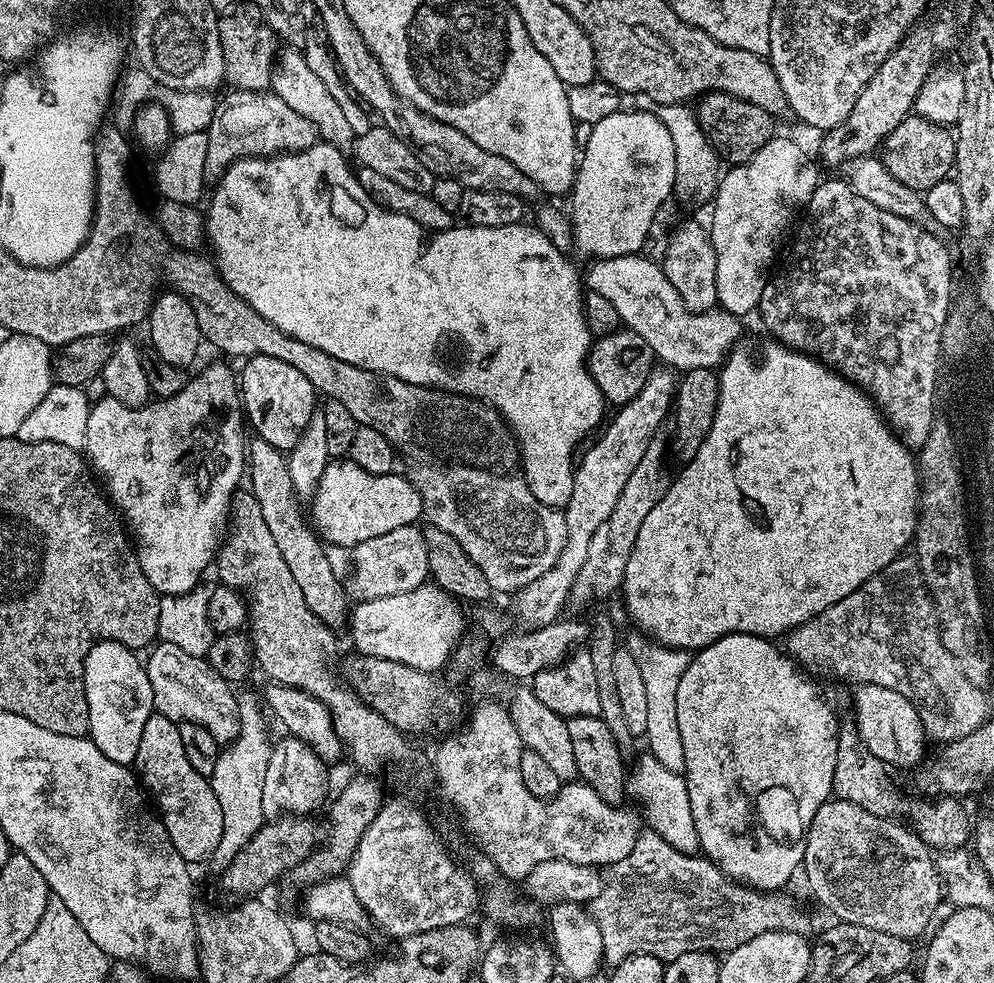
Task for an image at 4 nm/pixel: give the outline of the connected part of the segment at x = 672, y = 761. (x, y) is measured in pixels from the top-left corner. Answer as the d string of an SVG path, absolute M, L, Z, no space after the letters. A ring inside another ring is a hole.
M632 630L626 641L629 652L634 654L634 662L642 674L642 683L646 685L646 730L643 739L648 740L647 751L666 770L683 773L686 753L682 751L682 734L678 734L678 682L682 682L682 674L686 674L690 656L683 648L668 648L665 644L657 644L651 636L645 636L639 630Z

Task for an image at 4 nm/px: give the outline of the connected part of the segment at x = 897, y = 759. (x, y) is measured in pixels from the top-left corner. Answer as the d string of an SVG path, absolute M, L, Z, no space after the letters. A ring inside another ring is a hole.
M860 684L856 692L856 732L862 743L868 747L868 756L883 760L885 765L912 764L916 766L925 759L924 723L916 705L902 694L886 690L886 686ZM924 756L924 757L923 757Z

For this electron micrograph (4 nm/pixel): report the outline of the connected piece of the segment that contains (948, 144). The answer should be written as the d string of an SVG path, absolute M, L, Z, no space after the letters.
M910 114L883 140L882 161L902 186L910 186L910 190L923 194L930 190L930 186L949 179L956 162L956 142L945 125Z

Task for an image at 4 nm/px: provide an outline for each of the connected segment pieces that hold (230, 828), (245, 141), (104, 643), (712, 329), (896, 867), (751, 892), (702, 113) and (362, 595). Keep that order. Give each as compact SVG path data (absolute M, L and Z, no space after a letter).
M248 692L239 693L236 702L240 715L238 738L234 738L231 744L221 751L214 766L214 774L210 778L214 794L217 795L222 808L224 825L222 840L210 859L211 866L216 867L216 870L230 866L236 855L250 842L250 838L254 838L254 834L258 834L260 827L266 823L262 810L262 782L266 782L266 766L272 753L273 741L268 740L268 728L264 725L265 713L262 711L261 701L257 697L256 700Z
M232 90L229 93L228 100L221 99L217 103L216 113L212 115L212 121L208 127L209 146L206 153L206 177L219 178L235 160L243 160L249 156L274 156L300 152L304 148L312 148L318 143L314 122L310 122L310 118L296 113L292 107L286 106L286 102L282 102L282 98L278 98L275 92L271 90L263 92Z
M97 640L84 659L84 689L90 714L88 736L110 762L129 766L135 765L142 730L154 712L148 669L136 656L139 655L133 649L116 640Z
M644 254L631 256L615 256L614 258L596 258L591 261L592 265L582 276L587 291L594 294L602 294L610 306L614 306L616 319L627 331L634 334L642 334L646 342L650 342L650 350L653 357L661 365L667 366L677 373L683 374L699 368L719 369L723 365L729 352L737 347L736 339L740 336L741 321L723 310L711 312L689 312L685 308L678 290L666 278L663 267L652 260L647 260Z
M829 798L825 804L819 808L814 814L814 818L810 822L808 832L804 835L804 862L802 865L802 876L808 879L808 888L816 895L816 900L820 904L825 904L830 911L836 915L837 921L845 924L857 924L858 926L870 926L870 930L882 930L886 934L894 934L900 936L904 940L911 941L912 936L920 936L924 931L929 931L928 923L932 920L932 915L936 912L940 900L942 904L942 881L936 871L936 861L933 853L927 844L923 844L911 827L903 828L900 824L895 824L895 819L887 816L875 816L870 814L870 810L866 810L862 806L852 804L848 800L839 798Z
M650 830L641 831L640 837L634 842L634 850L630 850L630 854L626 854L626 858L622 858L622 862L611 865L606 872L606 883L603 885L602 899L599 901L600 912L595 913L598 922L598 930L602 930L602 942L604 943L604 964L615 966L621 964L626 958L630 958L636 952L652 952L656 947L676 948L672 950L684 950L690 952L710 952L713 954L727 954L733 952L738 946L742 946L746 942L750 942L750 938L754 938L758 934L766 934L767 932L799 932L807 933L808 916L802 909L798 908L794 901L787 900L786 897L780 896L784 894L765 894L759 888L749 888L737 881L729 878L726 873L718 867L713 860L709 860L703 854L691 856L690 854L682 854L678 850L674 850L672 846L666 842L662 842L662 838L658 838L658 834L654 834Z
M725 92L704 93L695 101L694 111L698 126L712 143L716 155L732 166L754 158L754 154L758 154L758 150L762 150L762 146L766 146L766 142L770 142L777 131L777 121L766 110L762 110L762 106L754 106L754 102L746 102Z
M416 524L398 526L379 538L370 538L351 549L352 577L346 580L346 588L353 601L386 598L394 594L406 594L421 588L429 579L426 538Z

